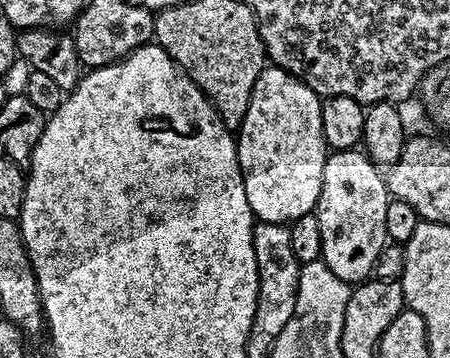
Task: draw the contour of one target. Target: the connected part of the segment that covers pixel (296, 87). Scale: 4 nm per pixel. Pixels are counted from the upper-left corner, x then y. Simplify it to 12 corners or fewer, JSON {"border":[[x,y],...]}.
{"border":[[266,66],[235,136],[258,221],[316,209],[322,97]]}

